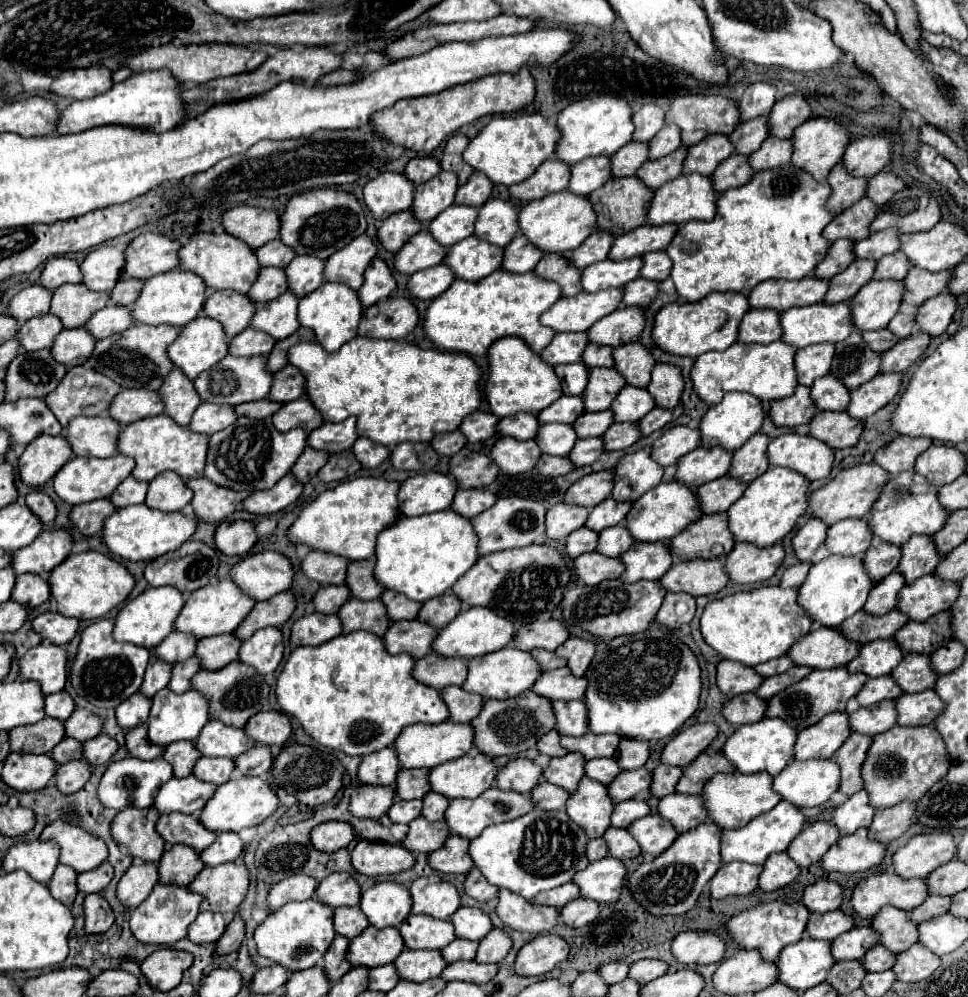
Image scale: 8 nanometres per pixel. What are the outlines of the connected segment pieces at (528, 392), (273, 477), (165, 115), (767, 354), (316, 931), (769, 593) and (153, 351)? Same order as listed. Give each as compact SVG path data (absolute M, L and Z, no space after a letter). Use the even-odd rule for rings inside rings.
M503 337L489 349L491 375L485 385L485 395L491 405L491 413L497 417L515 415L519 411L539 413L563 395L563 383L557 377L553 365L545 363L539 353L531 351L519 337Z
M239 417L237 423L229 425L211 435L209 439L209 455L205 477L213 483L233 489L269 489L273 487L283 475L291 471L303 449L307 447L307 431L305 429L291 429L281 433L273 429L271 419L249 419Z
M167 69L149 71L149 73L133 73L129 79L113 85L101 97L91 97L89 101L73 101L69 107L61 111L61 121L57 121L57 135L81 133L101 125L125 125L147 129L153 133L163 133L183 119L181 111L181 91L177 91L177 81L171 77Z
M773 341L763 347L757 343L733 343L721 353L703 353L701 357L697 357L691 369L693 387L697 395L709 405L717 405L729 391L749 391L761 401L783 399L795 393L795 387L799 385L795 371L795 353L797 349L789 349L789 345L785 345L783 341Z
M307 899L307 901L291 901L277 911L273 911L255 931L255 943L259 955L271 959L273 963L279 963L287 967L291 973L303 971L309 967L315 967L325 951L329 949L333 937L333 907L317 901L317 899Z
M769 585L753 591L739 591L707 603L701 615L701 633L705 641L725 659L755 667L759 663L785 655L791 645L799 641L799 631L801 637L809 633L813 621L809 621L805 615L799 619L799 611L803 609L797 605L795 587L783 589L779 585Z
M135 323L123 333L99 339L87 365L107 377L113 377L113 381L117 381L123 389L159 389L163 379L173 369L173 363L167 355L167 347L179 337L179 333L181 329L177 329L175 325L151 327Z

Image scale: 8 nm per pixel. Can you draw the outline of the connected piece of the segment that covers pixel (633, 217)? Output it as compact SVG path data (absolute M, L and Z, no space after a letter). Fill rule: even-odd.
M613 177L603 187L593 191L589 199L599 215L599 221L605 221L611 233L623 235L645 225L645 205L649 205L649 199L653 199L653 189L645 187L639 177Z

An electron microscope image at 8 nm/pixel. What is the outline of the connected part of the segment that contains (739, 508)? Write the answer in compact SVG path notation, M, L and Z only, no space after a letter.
M769 467L767 473L749 483L741 499L729 507L729 529L735 535L735 541L747 541L757 547L769 547L781 541L795 525L801 515L807 511L809 497L809 479L801 473L785 467Z

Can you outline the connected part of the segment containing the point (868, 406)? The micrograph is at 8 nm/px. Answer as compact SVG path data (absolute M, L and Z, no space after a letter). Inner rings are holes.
M879 373L873 381L851 391L851 403L847 413L855 419L867 419L881 407L885 407L901 389L903 373Z

